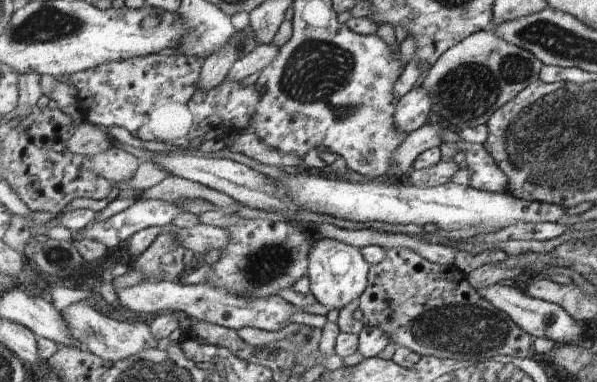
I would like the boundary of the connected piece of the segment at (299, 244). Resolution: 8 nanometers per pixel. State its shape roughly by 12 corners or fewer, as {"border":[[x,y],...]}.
{"border":[[241,218],[203,282],[247,300],[309,277],[289,221]]}

